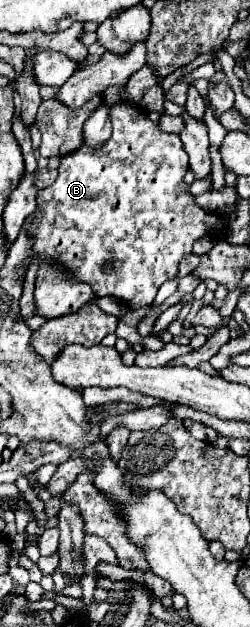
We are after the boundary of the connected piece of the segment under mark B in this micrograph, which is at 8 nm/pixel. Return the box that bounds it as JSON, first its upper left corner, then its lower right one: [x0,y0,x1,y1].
[30,101,228,309]

